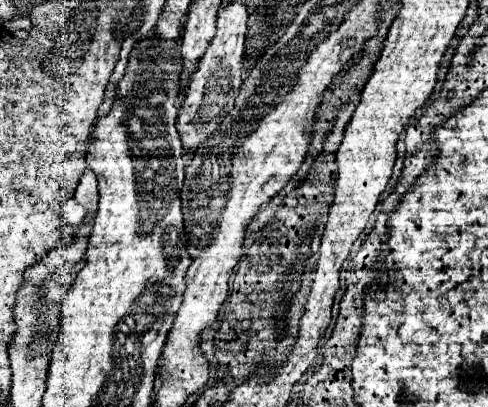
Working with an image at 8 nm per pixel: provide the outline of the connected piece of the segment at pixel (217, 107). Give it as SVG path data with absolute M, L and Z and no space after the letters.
M224 1L218 9L216 17L216 35L206 47L204 55L198 61L196 71L190 77L188 93L184 97L184 103L178 113L176 129L180 133L182 147L194 153L224 121L224 117L234 107L234 101L238 97L242 75L244 75L244 37L246 37L246 21L248 11L244 3L240 1Z

